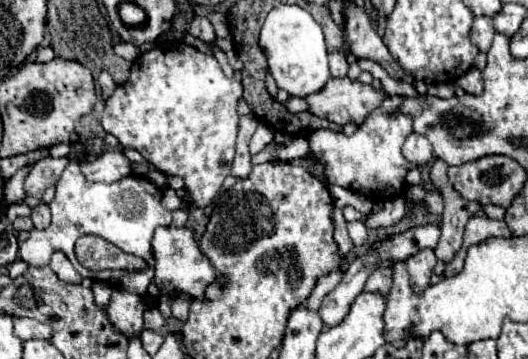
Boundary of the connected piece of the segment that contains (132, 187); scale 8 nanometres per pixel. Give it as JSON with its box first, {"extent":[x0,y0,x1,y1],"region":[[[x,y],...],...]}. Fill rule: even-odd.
{"extent":[19,161,171,295],"region":[[[71,161],[63,171],[55,186],[55,199],[49,203],[51,209],[51,225],[45,231],[33,229],[29,239],[19,245],[19,257],[27,261],[31,267],[45,267],[51,261],[55,251],[63,251],[73,267],[81,273],[81,277],[89,277],[93,281],[105,281],[117,289],[131,291],[135,295],[145,295],[147,287],[153,283],[153,253],[151,253],[151,239],[153,231],[161,225],[171,225],[171,213],[161,205],[161,189],[155,187],[145,177],[125,177],[117,183],[91,183],[82,173],[76,173],[75,161]],[[81,235],[99,235],[119,249],[137,255],[147,261],[149,269],[141,273],[129,271],[89,271],[85,269],[75,253],[75,241]]]}

